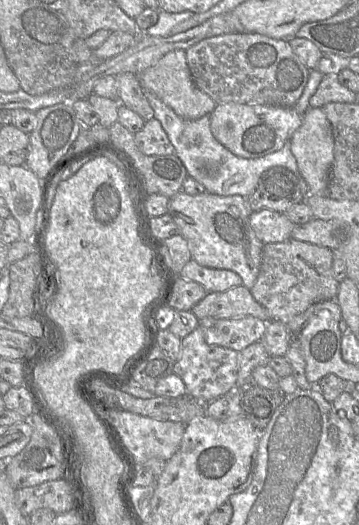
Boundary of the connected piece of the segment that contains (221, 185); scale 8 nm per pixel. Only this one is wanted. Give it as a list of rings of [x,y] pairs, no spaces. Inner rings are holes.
[[[145,89],[144,91],[154,111],[154,118],[161,123],[187,174],[201,183],[206,192],[220,196],[241,195],[247,198],[256,190],[260,176],[264,171],[274,166],[283,166],[297,176],[304,197],[310,195],[307,183],[299,172],[296,158],[291,152],[290,139],[276,152],[255,159],[242,158],[234,155],[215,139],[210,129],[210,114],[195,120],[183,119],[154,93]]]

